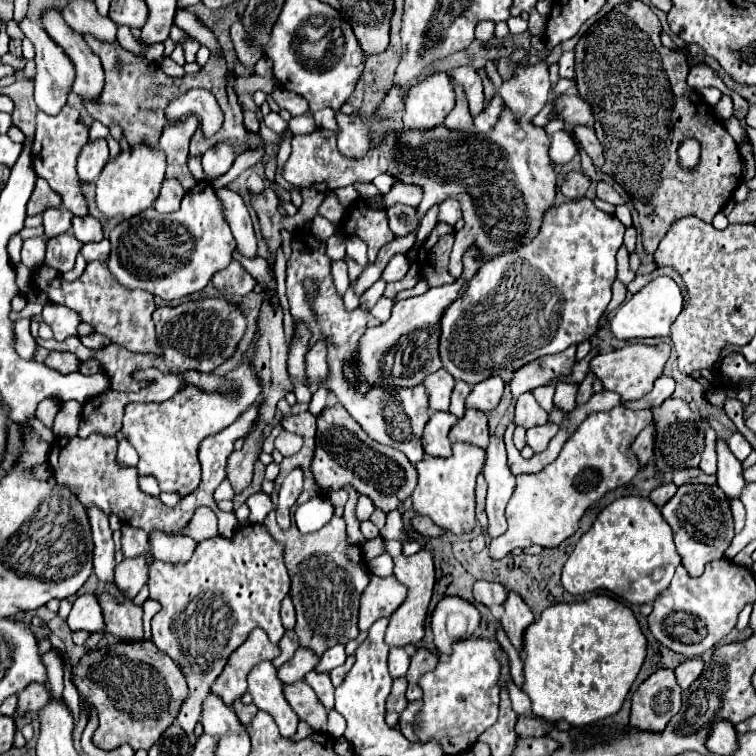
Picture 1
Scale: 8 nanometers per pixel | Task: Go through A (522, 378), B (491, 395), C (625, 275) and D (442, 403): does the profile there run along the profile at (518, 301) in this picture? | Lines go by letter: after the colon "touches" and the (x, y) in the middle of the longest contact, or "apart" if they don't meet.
A: touches (541, 357)
B: touches (490, 377)
C: touches (616, 261)
D: touches (450, 373)

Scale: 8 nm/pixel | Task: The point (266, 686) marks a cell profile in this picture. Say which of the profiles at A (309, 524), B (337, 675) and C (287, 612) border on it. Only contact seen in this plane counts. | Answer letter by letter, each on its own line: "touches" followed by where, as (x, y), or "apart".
A: apart
B: apart
C: apart

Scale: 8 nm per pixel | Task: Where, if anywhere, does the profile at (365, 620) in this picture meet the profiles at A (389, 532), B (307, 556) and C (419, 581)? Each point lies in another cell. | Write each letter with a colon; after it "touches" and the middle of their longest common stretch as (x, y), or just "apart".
A: apart
B: touches (358, 604)
C: touches (406, 593)

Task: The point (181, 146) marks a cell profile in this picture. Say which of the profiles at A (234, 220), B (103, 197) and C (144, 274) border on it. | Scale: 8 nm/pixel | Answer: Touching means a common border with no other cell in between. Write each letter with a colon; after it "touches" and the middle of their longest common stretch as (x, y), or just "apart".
A: apart
B: touches (164, 160)
C: touches (192, 187)

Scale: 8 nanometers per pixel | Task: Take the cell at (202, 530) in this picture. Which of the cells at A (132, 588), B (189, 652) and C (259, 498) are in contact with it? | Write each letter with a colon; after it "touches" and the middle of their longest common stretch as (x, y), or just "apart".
A: apart
B: touches (209, 538)
C: apart

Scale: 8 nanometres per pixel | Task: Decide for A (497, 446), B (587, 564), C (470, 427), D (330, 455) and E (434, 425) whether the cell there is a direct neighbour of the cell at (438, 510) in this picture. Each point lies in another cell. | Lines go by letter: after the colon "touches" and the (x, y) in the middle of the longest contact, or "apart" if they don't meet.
A: touches (484, 461)
B: apart
C: touches (469, 443)
D: touches (417, 480)
E: touches (443, 457)

